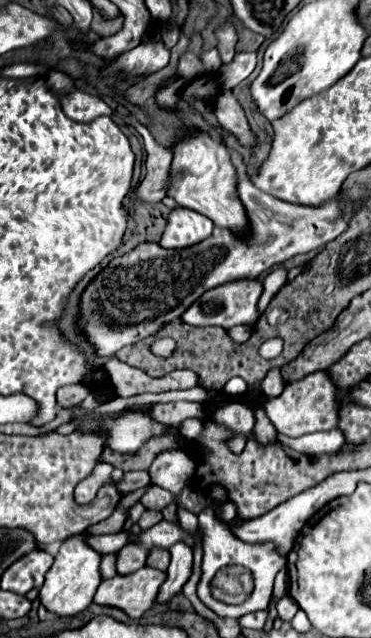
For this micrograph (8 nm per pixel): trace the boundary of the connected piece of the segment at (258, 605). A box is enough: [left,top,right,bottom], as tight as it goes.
[197,509,285,619]

